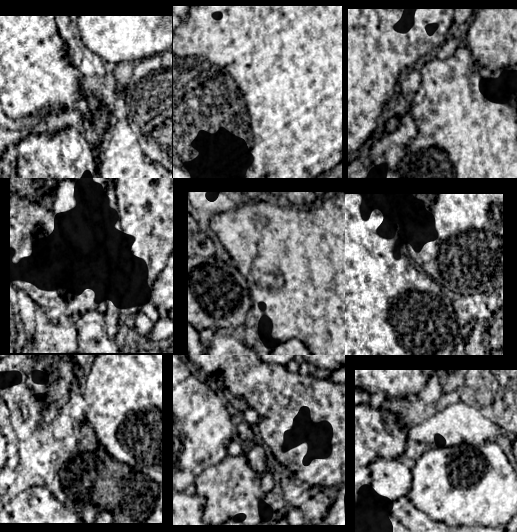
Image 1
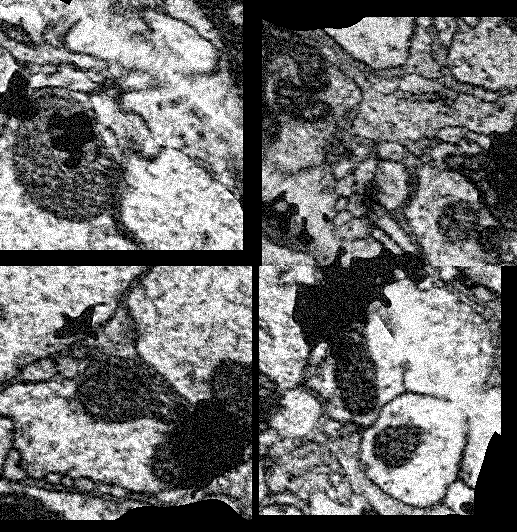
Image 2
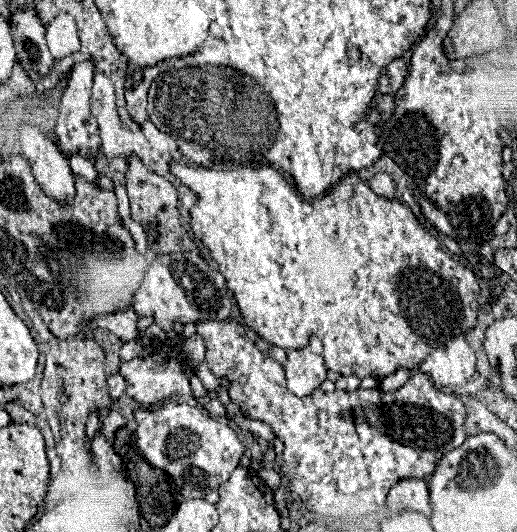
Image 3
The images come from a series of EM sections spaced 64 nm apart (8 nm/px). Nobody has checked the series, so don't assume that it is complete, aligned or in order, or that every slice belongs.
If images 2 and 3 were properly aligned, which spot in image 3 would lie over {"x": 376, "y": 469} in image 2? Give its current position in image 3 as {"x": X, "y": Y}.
{"x": 500, "y": 452}

